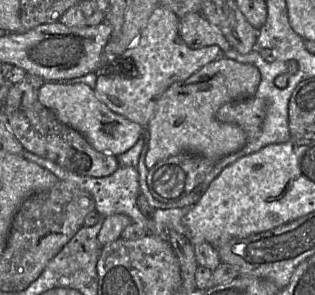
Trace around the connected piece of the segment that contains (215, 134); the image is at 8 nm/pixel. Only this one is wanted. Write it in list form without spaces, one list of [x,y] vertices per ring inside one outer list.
[[[221,56],[186,80],[170,86],[158,100],[154,114],[145,127],[148,143],[145,164],[148,170],[180,153],[218,161],[242,149],[246,144],[244,131],[235,124],[220,122],[216,112],[224,104],[253,97],[260,81],[257,67]]]

